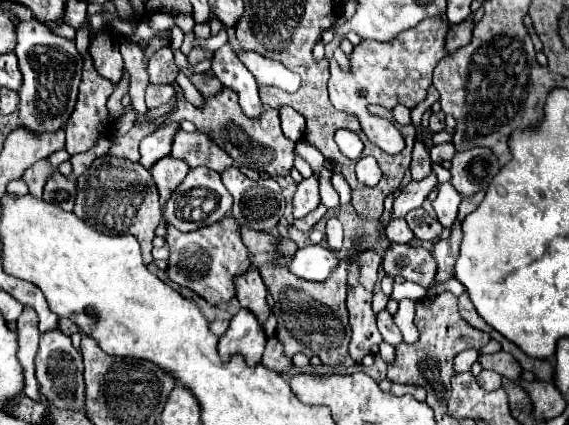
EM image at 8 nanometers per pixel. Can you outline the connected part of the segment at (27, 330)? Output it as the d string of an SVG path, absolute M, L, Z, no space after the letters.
M27 305L17 319L17 339L19 339L17 359L19 359L19 363L23 365L23 371L25 371L25 395L31 397L33 401L39 401L39 383L35 379L33 359L35 359L35 353L37 353L41 333L37 329L37 313Z

